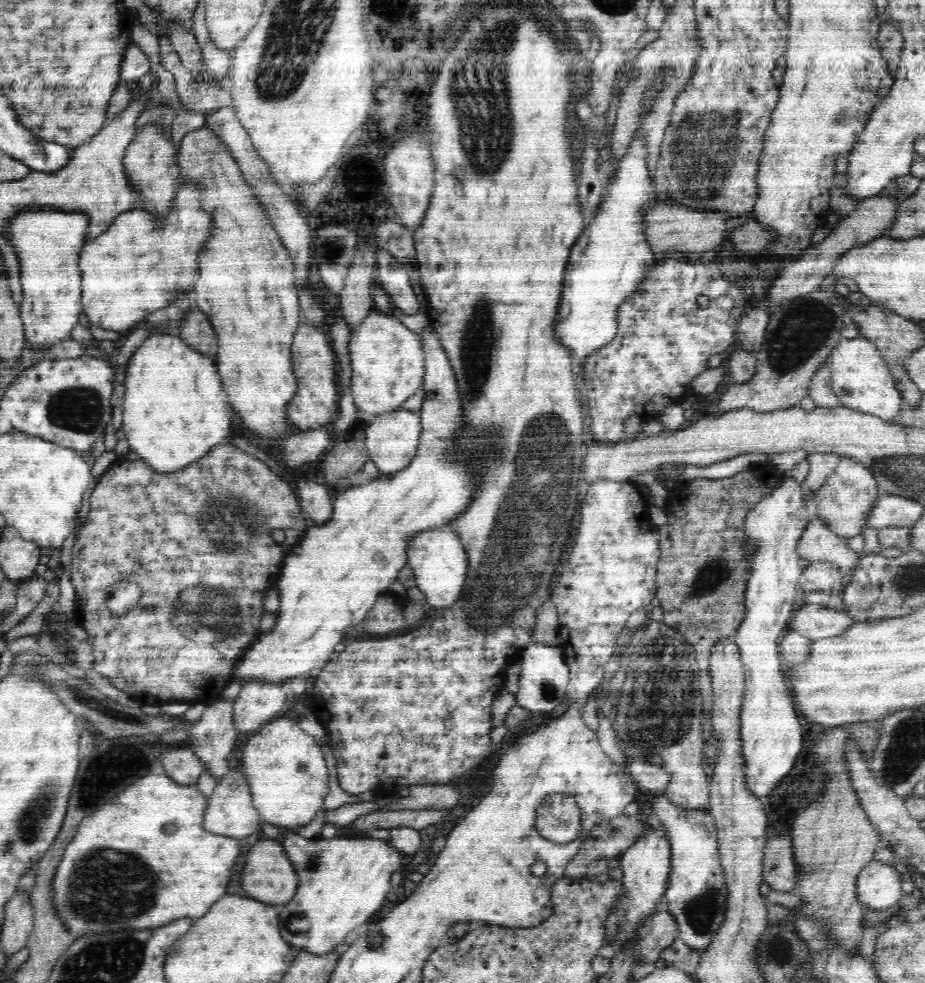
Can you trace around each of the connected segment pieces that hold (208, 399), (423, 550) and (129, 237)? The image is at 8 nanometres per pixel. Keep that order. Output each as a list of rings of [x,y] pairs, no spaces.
[[[151,334],[133,352],[125,368],[123,430],[130,450],[160,474],[178,472],[208,454],[212,448],[229,442],[232,408],[214,360],[194,352],[176,334]]]
[[[449,526],[417,532],[407,542],[407,566],[412,568],[416,576],[416,585],[426,597],[426,605],[430,608],[450,608],[454,600],[460,596],[466,573],[468,557],[459,536]]]
[[[182,184],[176,194],[178,200],[172,206],[170,216],[164,220],[164,226],[156,226],[154,218],[143,208],[132,208],[126,214],[114,219],[110,228],[101,236],[88,239],[79,255],[79,267],[82,283],[82,311],[90,325],[101,326],[104,330],[121,331],[140,322],[146,314],[164,308],[174,292],[190,292],[198,268],[198,252],[206,242],[208,230],[212,228],[206,212],[200,210],[200,190],[192,184]]]

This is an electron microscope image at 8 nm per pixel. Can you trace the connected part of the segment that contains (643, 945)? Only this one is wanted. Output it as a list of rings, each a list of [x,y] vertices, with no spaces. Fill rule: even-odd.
[[[662,911],[651,915],[644,924],[644,931],[637,941],[640,944],[640,955],[637,965],[655,962],[660,958],[662,950],[670,946],[678,938],[678,923],[670,911]]]

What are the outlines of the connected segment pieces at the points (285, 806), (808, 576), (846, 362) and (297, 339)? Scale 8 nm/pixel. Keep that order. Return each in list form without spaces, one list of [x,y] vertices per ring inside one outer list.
[[[277,717],[266,722],[247,741],[242,764],[252,802],[262,821],[279,828],[297,830],[324,808],[329,791],[326,760],[314,737],[292,718]]]
[[[811,562],[801,572],[797,584],[804,593],[807,592],[835,592],[841,593],[847,576],[830,562]]]
[[[867,338],[841,339],[828,356],[833,391],[842,407],[892,421],[904,404],[883,354]]]
[[[303,319],[293,336],[291,353],[298,390],[287,404],[287,418],[300,431],[317,429],[335,417],[335,412],[338,410],[337,379],[332,348],[328,345],[326,334],[319,328],[313,327],[312,322]]]

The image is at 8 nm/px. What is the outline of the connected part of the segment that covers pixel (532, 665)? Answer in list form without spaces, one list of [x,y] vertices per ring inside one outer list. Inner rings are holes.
[[[531,642],[528,647],[522,650],[516,659],[521,670],[518,679],[518,692],[515,694],[517,705],[535,712],[552,712],[560,704],[567,702],[566,690],[569,683],[569,668],[564,661],[564,656],[558,647],[546,646],[540,643]]]

